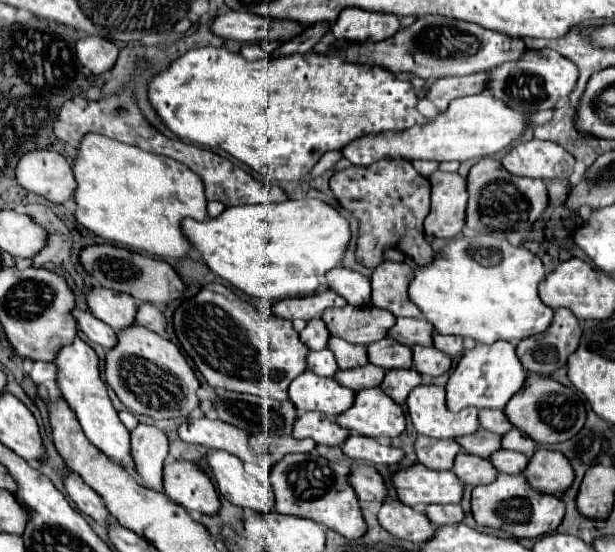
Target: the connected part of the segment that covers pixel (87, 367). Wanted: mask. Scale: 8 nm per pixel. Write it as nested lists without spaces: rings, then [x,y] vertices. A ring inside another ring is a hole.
[[[75,338],[71,344],[63,346],[57,352],[53,364],[57,368],[57,386],[61,390],[61,398],[75,412],[75,416],[77,416],[85,436],[89,438],[89,442],[95,444],[101,452],[105,452],[115,462],[123,464],[125,470],[131,476],[135,476],[133,460],[131,460],[131,446],[129,446],[129,430],[121,424],[113,404],[107,396],[107,386],[103,384],[103,380],[99,376],[99,358],[97,358],[97,354],[81,338]]]

